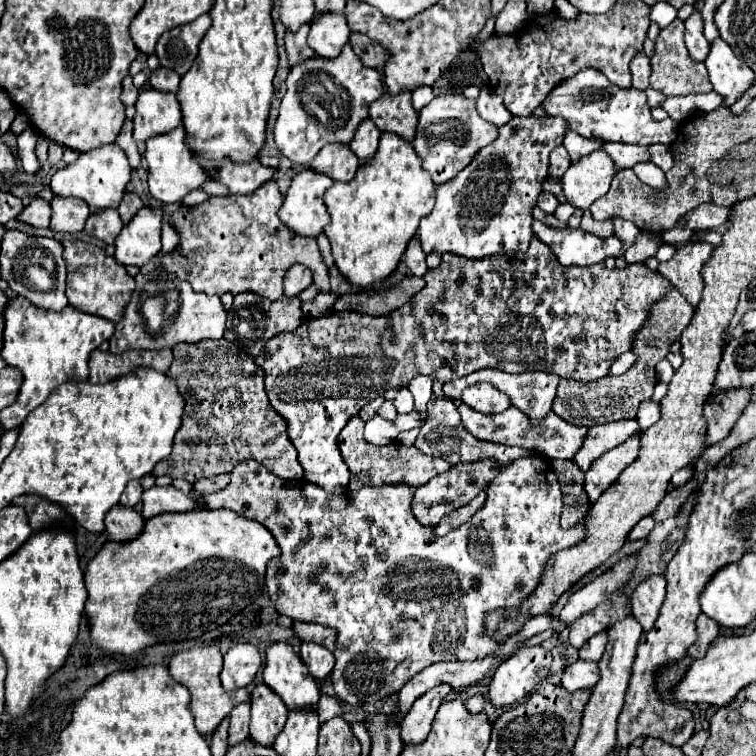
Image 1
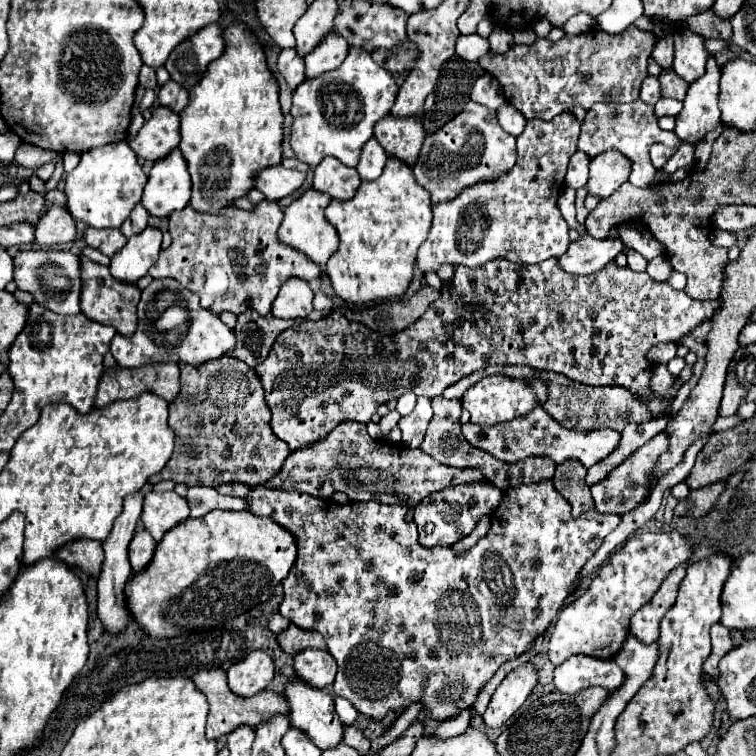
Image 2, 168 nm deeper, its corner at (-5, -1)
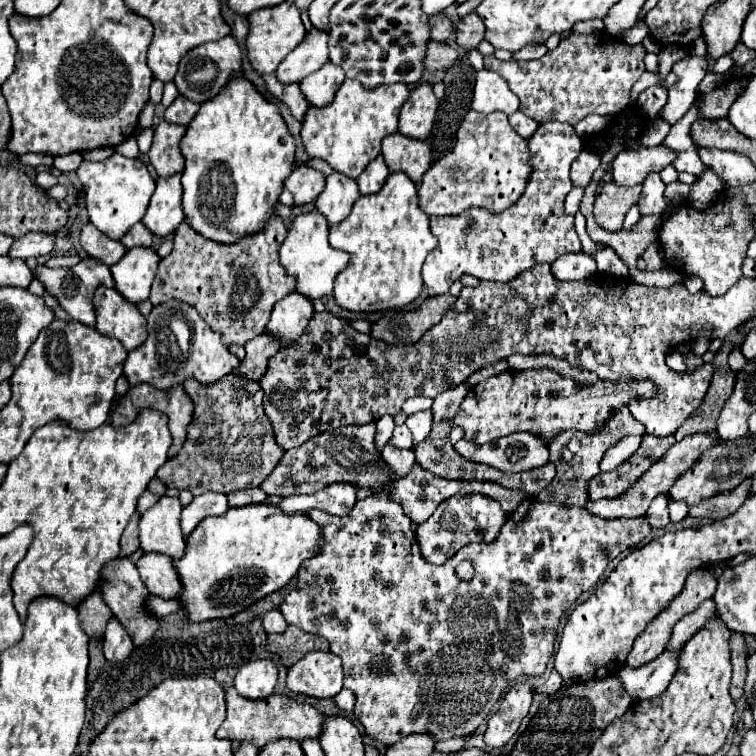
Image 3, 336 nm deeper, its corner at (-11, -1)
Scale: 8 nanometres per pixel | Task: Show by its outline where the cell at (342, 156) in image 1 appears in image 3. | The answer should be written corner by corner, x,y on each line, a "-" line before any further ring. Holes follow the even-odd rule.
334,172
326,178
326,188
316,200
316,210
326,218
328,226
334,226
350,214
356,200
358,200
356,180
340,172

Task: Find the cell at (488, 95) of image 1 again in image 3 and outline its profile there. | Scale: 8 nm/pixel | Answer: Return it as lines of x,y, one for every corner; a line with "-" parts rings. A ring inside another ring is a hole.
520,110
510,116
510,124
516,130
516,134
522,136
524,140
532,138
532,132
536,132
536,128
538,128
538,124
534,120
530,120
528,116
524,116

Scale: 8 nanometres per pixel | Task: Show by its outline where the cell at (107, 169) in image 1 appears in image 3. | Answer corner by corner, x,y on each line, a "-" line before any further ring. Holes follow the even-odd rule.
114,152
104,162
82,162
76,174
84,184
86,210
88,210
90,222
102,234
114,240
120,240
124,232
128,232
136,222
142,220
148,208
150,196
156,188
156,182
152,180
144,162
140,162
138,158
126,158
118,152

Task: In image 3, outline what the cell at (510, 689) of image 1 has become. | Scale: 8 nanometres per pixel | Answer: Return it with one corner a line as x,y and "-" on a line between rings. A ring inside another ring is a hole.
516,682
508,694
504,696
500,710
488,720
488,728
484,732
484,742
490,748
502,748
508,744
508,740
518,732
518,726
522,718
528,714
532,704
532,690

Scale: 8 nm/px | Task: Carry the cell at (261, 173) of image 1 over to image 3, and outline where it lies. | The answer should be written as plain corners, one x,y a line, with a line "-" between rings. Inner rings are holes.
300,166
294,168
294,172
286,178
286,190
290,190
294,194
294,202
298,206
310,204
316,200
316,196
320,196
320,192
324,190
324,180
326,176
310,166

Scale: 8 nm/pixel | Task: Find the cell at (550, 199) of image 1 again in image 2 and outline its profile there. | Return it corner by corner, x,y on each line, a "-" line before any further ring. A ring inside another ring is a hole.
564,188
562,190
562,194
560,194
560,198
558,198
558,208
560,208
560,212
562,212
562,216
564,216
564,220
568,222
568,226
570,228
576,229
579,234
586,234
587,230
585,225
579,224
576,220
576,210
574,210
574,190
570,190
570,188

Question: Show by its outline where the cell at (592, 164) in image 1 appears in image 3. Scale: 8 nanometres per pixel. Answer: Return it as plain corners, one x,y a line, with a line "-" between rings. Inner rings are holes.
638,148
638,150
624,150
616,156
610,164
614,174
614,182
620,186
636,186
642,184
648,172
660,172
676,160
676,152
670,148

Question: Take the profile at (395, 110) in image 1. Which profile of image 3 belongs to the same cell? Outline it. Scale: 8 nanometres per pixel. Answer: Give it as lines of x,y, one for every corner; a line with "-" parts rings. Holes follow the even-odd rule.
398,132
382,140
382,156
390,172
404,172
414,180
414,184
420,184
424,172
428,172
432,164
428,142
412,140

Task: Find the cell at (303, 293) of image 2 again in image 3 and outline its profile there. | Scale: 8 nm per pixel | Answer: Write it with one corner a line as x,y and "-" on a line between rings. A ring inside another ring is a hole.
292,292
276,302
266,332
278,340
280,346
292,346
308,326
314,308
306,296

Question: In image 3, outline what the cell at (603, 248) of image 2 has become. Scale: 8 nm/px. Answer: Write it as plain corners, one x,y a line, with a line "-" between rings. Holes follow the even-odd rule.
586,252
560,256
560,260
552,264
552,274
558,280
586,280
596,274
596,260

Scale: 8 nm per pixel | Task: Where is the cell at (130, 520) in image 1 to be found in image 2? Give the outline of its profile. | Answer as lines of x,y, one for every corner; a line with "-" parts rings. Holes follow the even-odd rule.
146,528
136,530
134,532
134,540
130,542
130,564
136,572
140,572
142,568
146,568
146,564
152,560
154,554
154,538
150,536
150,532
146,532

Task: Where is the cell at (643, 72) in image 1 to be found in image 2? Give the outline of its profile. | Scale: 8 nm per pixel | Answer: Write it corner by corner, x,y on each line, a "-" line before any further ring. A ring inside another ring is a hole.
648,76
648,78
642,82
640,100
648,102
648,104
656,104
656,102
660,100
660,84
658,84
658,78
656,78
656,76

